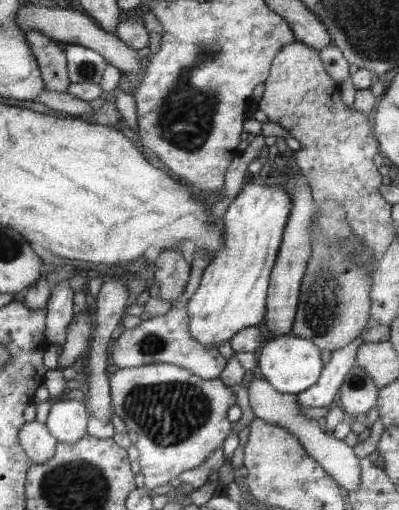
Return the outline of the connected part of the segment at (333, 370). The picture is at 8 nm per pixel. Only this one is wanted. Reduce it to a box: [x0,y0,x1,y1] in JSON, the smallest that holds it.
[297,336,363,408]

